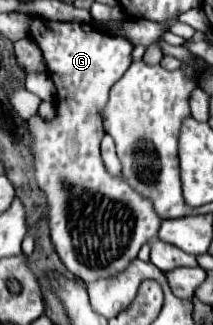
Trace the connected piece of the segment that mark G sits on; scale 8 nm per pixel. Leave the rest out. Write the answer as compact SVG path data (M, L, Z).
M30 16L30 38L42 50L46 60L48 76L56 86L58 114L54 120L46 122L38 114L28 120L30 132L34 136L34 160L36 160L36 180L40 190L48 198L48 226L50 236L62 264L82 278L86 284L98 278L114 276L124 270L140 252L140 248L150 242L162 224L162 218L154 212L152 204L132 192L124 180L110 176L100 158L100 140L106 134L102 126L102 108L108 102L108 92L120 80L120 76L132 64L132 44L120 36L112 36L94 24L82 22L54 22L40 16Z

